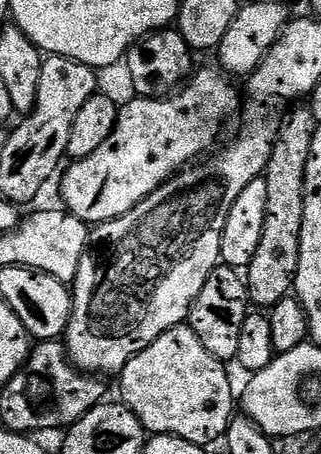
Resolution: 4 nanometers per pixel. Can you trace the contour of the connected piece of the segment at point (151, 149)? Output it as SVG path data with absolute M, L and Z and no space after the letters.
M199 66L181 89L164 99L134 97L131 103L123 102L112 137L92 157L75 159L61 172L65 210L87 225L107 223L131 211L161 183L193 164L201 151L213 152L226 118L240 107L235 80L221 66L213 66Z

